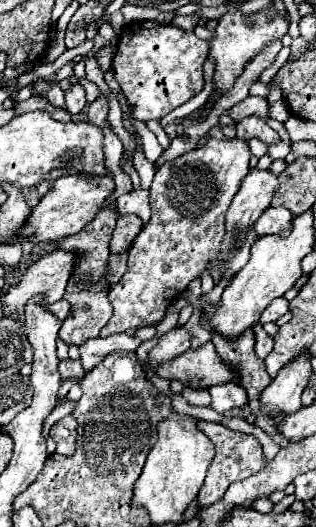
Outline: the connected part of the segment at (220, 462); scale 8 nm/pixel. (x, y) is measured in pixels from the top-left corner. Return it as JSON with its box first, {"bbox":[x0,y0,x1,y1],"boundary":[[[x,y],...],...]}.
{"bbox":[198,420,266,510],"boundary":[[[200,420],[198,422],[198,428],[202,428],[202,432],[206,432],[206,436],[214,442],[216,446],[216,456],[212,460],[212,466],[210,466],[210,472],[206,476],[206,482],[204,486],[200,488],[198,492],[198,508],[204,510],[212,504],[216,504],[218,500],[222,500],[222,496],[226,494],[226,488],[236,482],[236,480],[244,480],[248,476],[254,476],[258,474],[262,468],[266,468],[266,458],[262,454],[262,446],[260,442],[254,438],[254,436],[248,436],[248,434],[242,434],[242,432],[234,432],[234,430],[228,430],[226,426],[222,424],[216,424],[216,422],[206,422],[206,420]]]}

